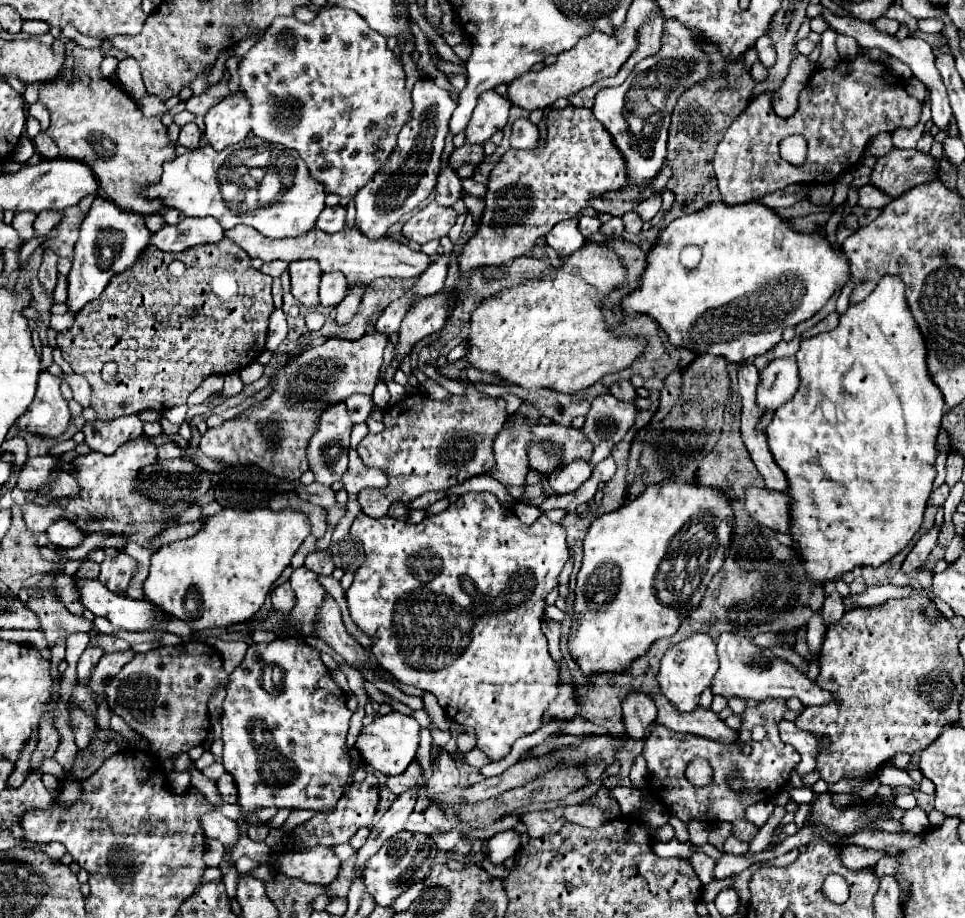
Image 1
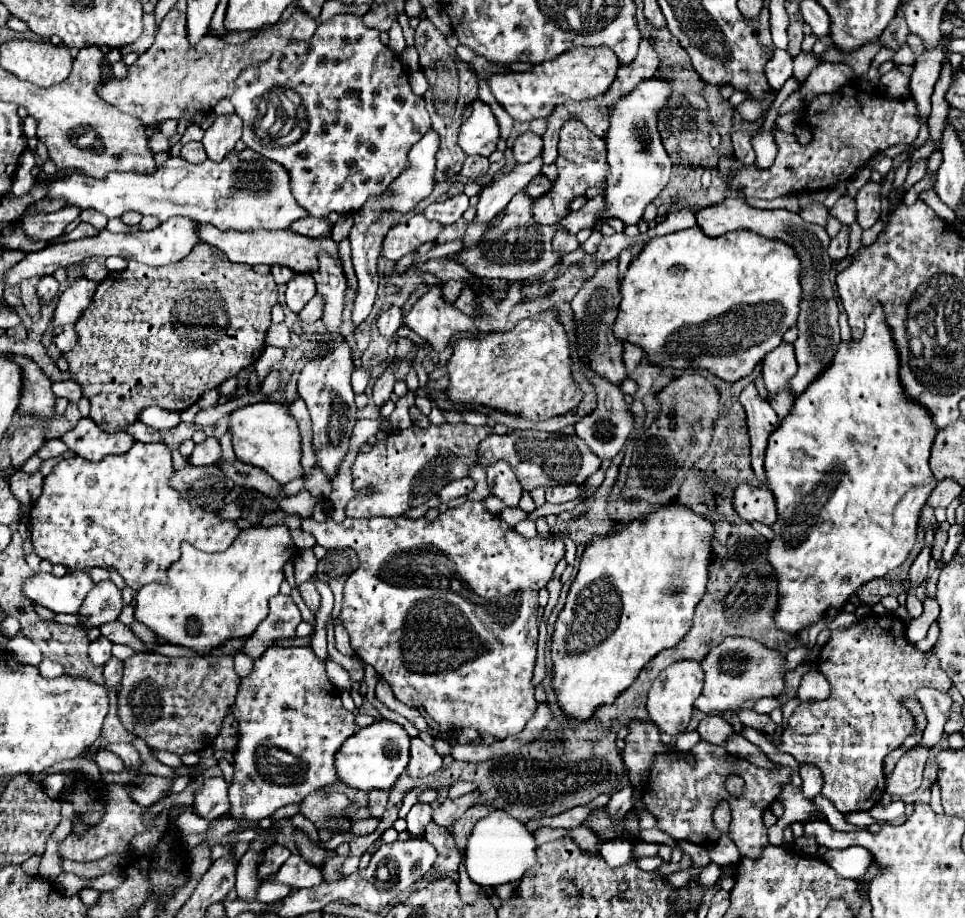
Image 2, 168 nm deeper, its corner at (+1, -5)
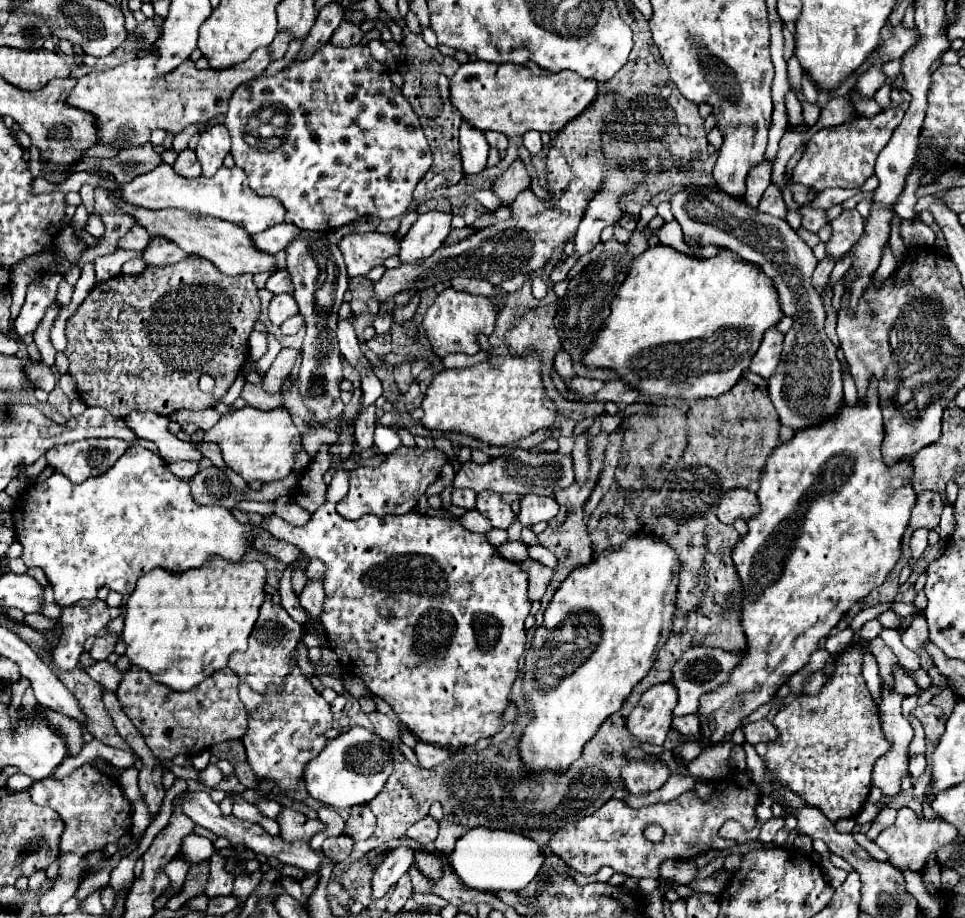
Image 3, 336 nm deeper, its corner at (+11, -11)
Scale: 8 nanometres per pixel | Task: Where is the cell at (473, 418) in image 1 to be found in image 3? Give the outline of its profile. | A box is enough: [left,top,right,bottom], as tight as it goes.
[336,447,446,519]

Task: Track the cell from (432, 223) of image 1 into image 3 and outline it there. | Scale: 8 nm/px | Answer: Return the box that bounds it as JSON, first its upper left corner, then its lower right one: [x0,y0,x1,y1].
[338,233,400,277]

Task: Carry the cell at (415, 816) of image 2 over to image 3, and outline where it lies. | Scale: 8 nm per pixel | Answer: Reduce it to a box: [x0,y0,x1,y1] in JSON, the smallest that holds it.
[372,847,412,901]

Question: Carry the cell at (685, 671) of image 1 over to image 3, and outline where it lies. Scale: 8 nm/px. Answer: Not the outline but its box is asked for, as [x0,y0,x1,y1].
[626,683,676,745]

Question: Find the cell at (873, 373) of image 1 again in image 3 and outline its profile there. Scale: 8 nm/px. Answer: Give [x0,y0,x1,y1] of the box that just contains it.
[698,383,916,747]

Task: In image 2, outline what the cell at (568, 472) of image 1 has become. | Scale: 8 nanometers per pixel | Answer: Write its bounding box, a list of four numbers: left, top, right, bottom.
[546,485,580,503]

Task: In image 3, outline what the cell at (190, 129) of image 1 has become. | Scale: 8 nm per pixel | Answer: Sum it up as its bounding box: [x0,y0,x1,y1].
[174,149,202,179]

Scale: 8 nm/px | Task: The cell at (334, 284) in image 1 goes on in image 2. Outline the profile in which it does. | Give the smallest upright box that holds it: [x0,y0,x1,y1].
[300,295,324,323]

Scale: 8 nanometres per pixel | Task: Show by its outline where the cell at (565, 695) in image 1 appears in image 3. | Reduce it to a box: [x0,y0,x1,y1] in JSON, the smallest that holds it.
[414,741,452,769]

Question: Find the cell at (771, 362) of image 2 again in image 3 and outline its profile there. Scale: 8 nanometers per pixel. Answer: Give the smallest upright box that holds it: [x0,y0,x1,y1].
[750,327,784,379]

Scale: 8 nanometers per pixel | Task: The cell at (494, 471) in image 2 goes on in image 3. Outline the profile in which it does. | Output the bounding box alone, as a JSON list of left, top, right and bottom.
[476,491,516,529]

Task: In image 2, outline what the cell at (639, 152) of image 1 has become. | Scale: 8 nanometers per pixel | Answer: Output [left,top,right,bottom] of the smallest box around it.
[600,77,672,225]

